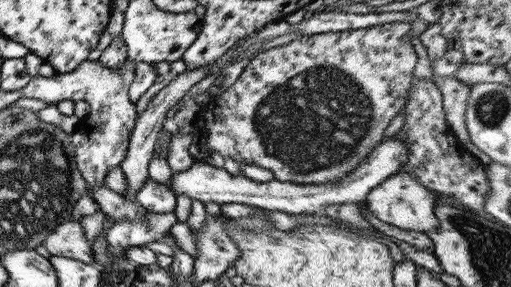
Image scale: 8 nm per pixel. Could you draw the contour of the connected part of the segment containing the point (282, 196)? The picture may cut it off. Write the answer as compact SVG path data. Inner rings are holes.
M393 135L382 141L371 151L361 164L347 176L337 182L325 184L295 184L293 182L281 182L273 179L267 183L259 183L245 177L245 175L229 174L224 168L209 165L207 162L193 162L185 171L173 172L170 178L170 189L176 196L184 194L192 200L201 200L205 205L208 202L217 204L234 204L237 202L251 206L262 207L271 211L280 210L287 214L313 214L321 213L324 206L330 204L366 202L371 189L380 185L383 180L389 178L400 170L408 157L408 146L400 139L399 135Z

